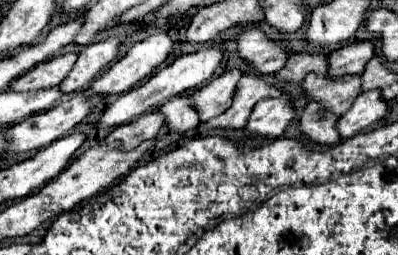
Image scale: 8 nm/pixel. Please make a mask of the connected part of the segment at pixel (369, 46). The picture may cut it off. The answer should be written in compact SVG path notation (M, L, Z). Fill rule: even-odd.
M370 40L342 46L330 54L328 74L332 76L362 74L366 68L366 62L370 62L372 56L374 56L374 44Z

